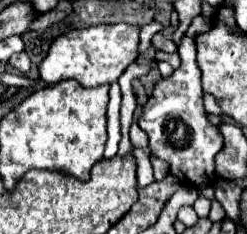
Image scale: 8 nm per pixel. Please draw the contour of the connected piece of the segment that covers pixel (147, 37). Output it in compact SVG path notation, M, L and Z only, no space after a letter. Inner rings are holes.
M151 22L140 29L140 43L138 47L139 54L142 54L150 47L153 36L162 29L157 22Z

